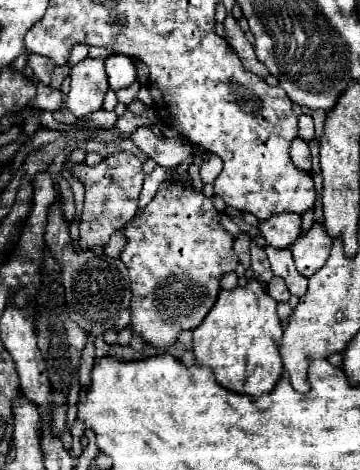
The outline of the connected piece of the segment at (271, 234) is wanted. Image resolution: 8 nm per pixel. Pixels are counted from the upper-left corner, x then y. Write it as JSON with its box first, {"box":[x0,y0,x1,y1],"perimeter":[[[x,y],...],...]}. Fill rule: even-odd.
{"box":[258,212,300,248],"perimeter":[[[282,212],[274,214],[268,220],[258,222],[258,230],[264,236],[266,244],[274,248],[288,248],[300,234],[300,214]]]}

